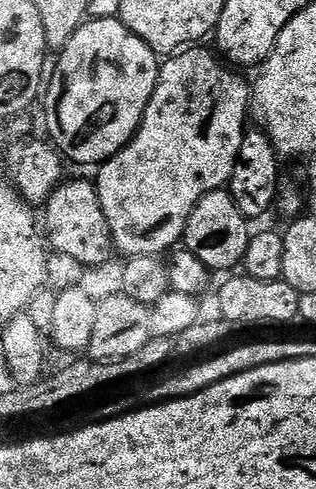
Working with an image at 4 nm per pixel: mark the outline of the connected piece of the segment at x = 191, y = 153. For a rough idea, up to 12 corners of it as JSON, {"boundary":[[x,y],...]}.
{"boundary":[[215,50],[161,62],[94,176],[112,246],[160,257],[227,188],[250,83]]}

